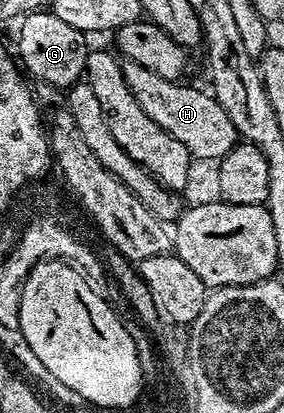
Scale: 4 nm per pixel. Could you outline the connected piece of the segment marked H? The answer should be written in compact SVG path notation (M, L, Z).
M124 59L122 65L125 82L133 98L137 98L137 106L141 106L141 110L145 110L145 114L149 114L149 118L153 118L153 122L161 126L161 130L173 134L173 138L177 138L177 142L181 142L181 146L185 146L185 150L189 150L196 161L218 162L240 143L237 126L233 126L229 114L225 114L225 110L210 91L202 92L201 89L190 88L179 80L153 74L153 70L145 70L145 66L132 60Z

